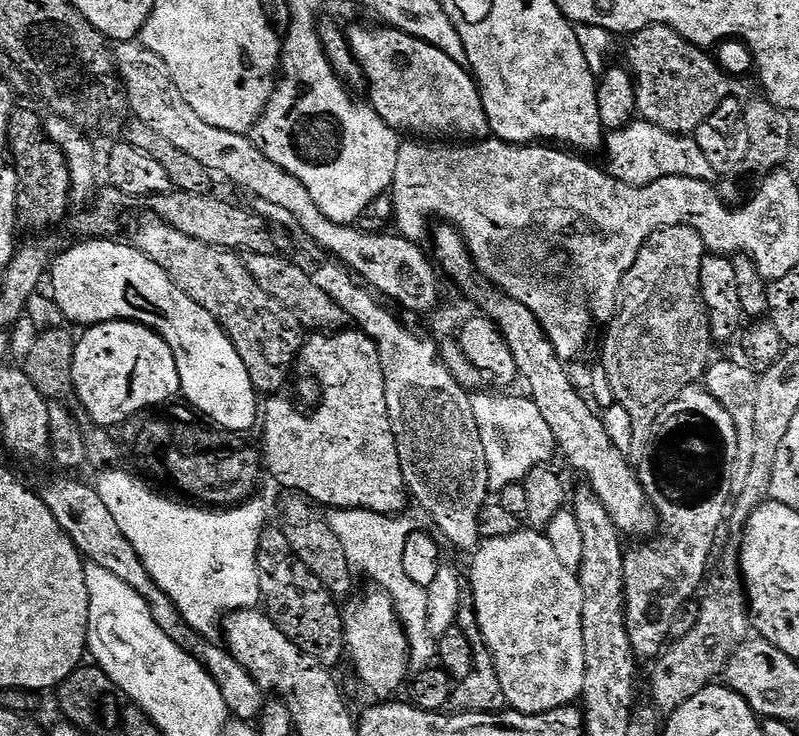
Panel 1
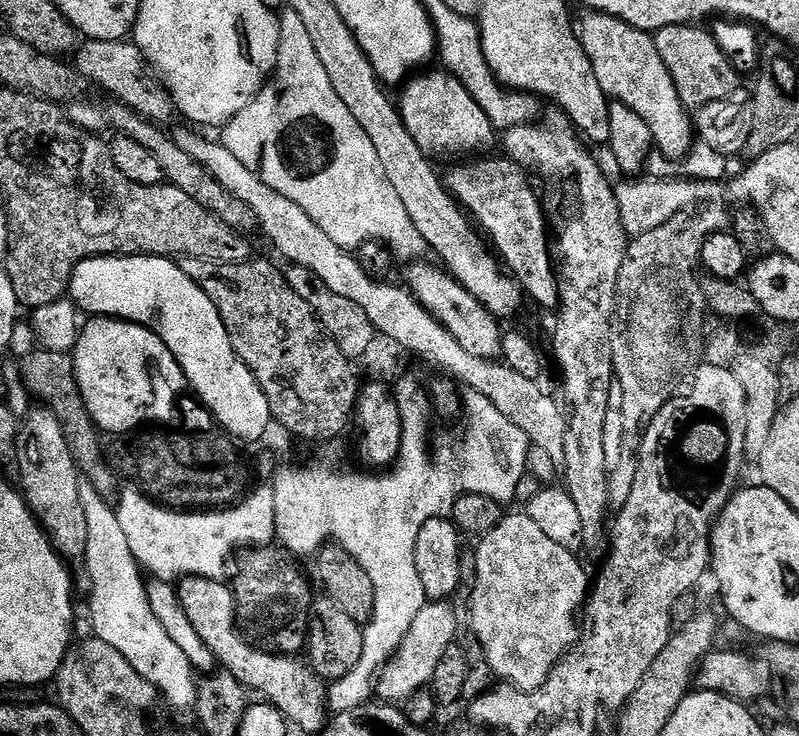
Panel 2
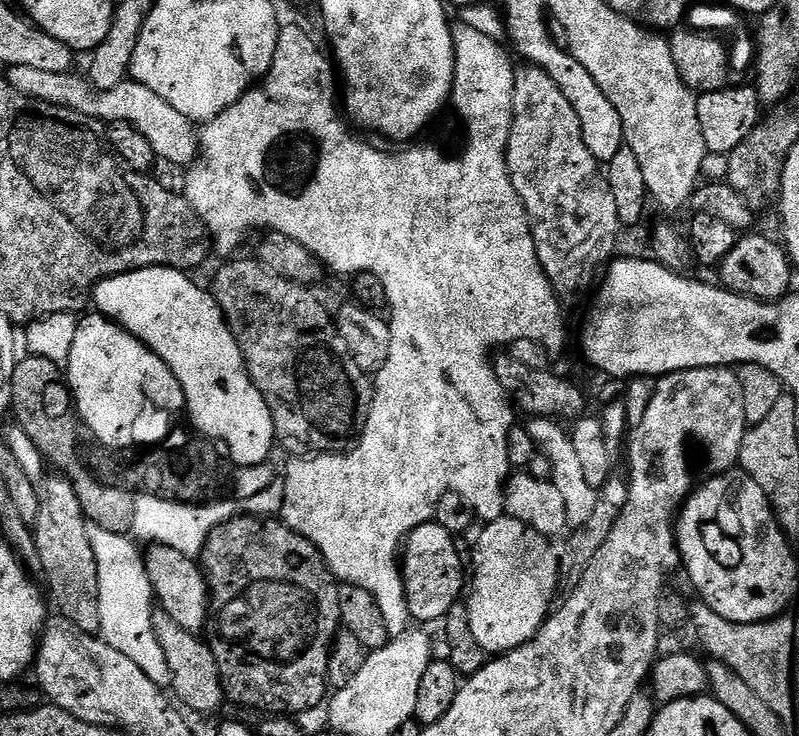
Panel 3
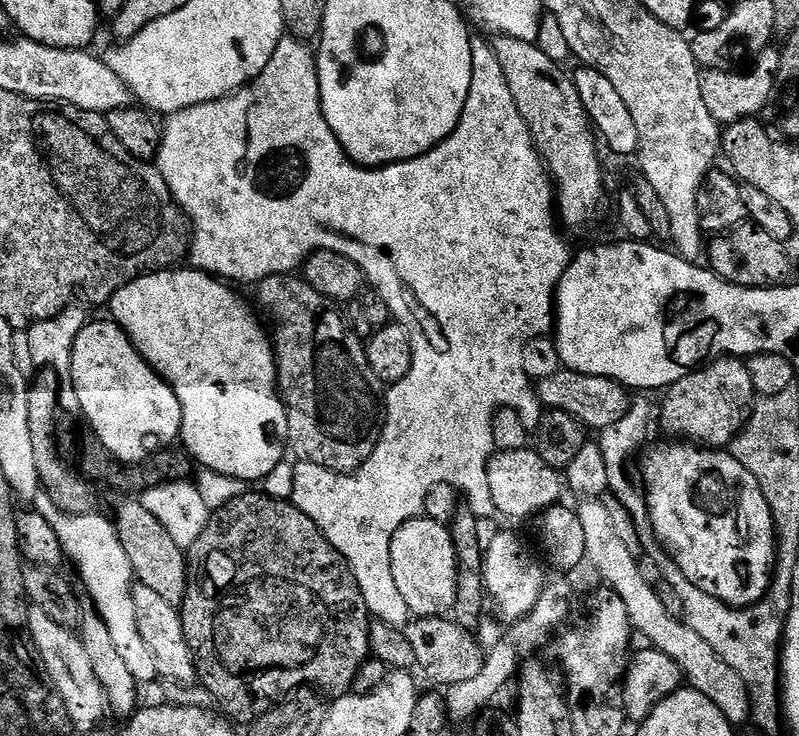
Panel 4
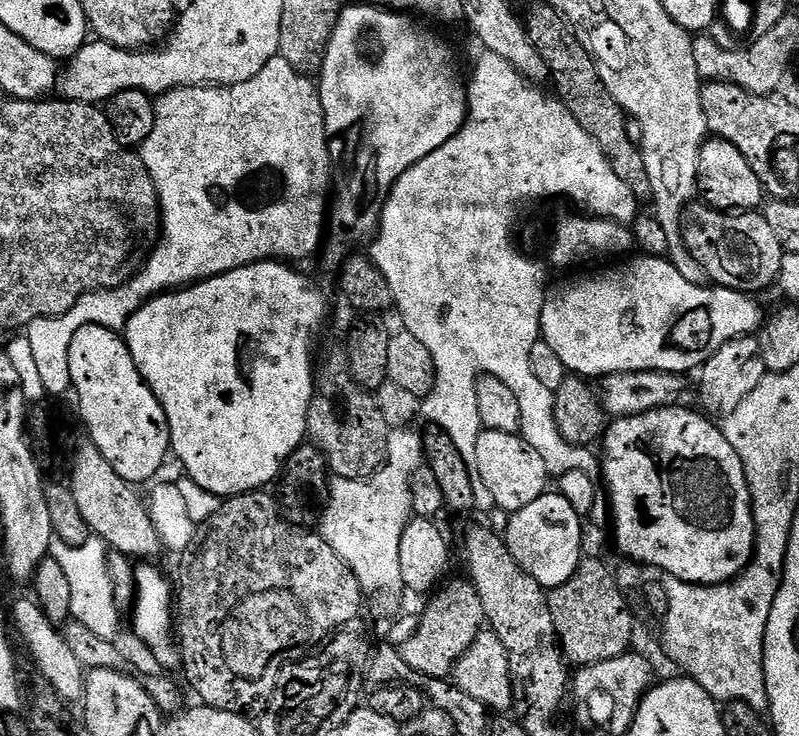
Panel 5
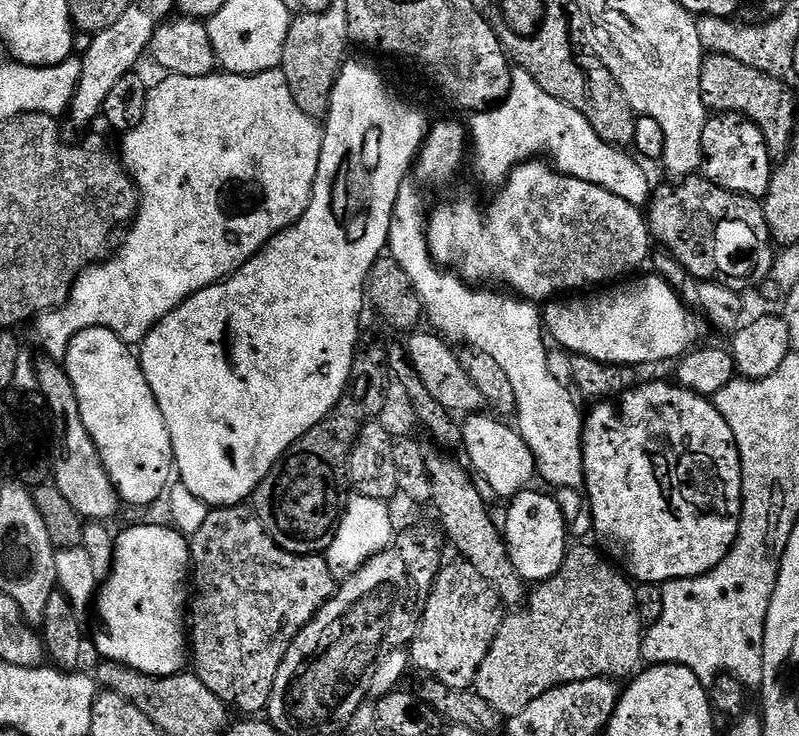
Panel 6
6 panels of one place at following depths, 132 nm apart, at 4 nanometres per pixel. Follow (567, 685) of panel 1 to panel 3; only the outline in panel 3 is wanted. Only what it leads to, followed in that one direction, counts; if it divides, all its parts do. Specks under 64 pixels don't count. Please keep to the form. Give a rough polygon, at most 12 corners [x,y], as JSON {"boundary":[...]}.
{"boundary":[[507,514],[476,540],[466,611],[487,654],[527,644],[554,588],[536,584]]}

